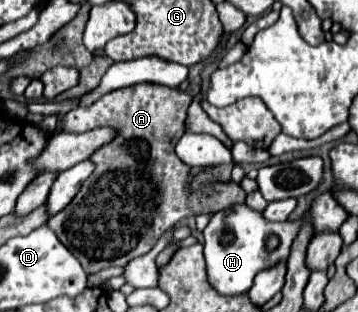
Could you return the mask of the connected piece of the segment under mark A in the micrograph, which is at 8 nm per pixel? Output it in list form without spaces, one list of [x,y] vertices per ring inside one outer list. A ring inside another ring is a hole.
[[[139,83],[123,89],[115,89],[107,95],[103,95],[99,101],[95,101],[89,107],[77,107],[69,111],[63,117],[61,131],[67,133],[83,133],[97,127],[113,127],[115,137],[113,141],[105,143],[103,149],[97,149],[93,157],[89,157],[95,165],[93,173],[83,181],[79,193],[73,197],[73,201],[53,215],[47,225],[55,231],[57,239],[79,259],[85,273],[97,273],[107,267],[123,267],[131,259],[145,255],[153,249],[157,239],[163,231],[177,225],[183,217],[189,213],[207,213],[207,211],[221,211],[229,209],[235,203],[245,203],[247,193],[237,183],[227,185],[215,185],[213,189],[205,187],[203,193],[191,195],[185,191],[185,181],[189,175],[189,167],[177,157],[175,145],[181,139],[183,121],[187,117],[187,107],[191,105],[191,95],[185,91],[173,91],[165,85],[153,85],[153,83]]]

